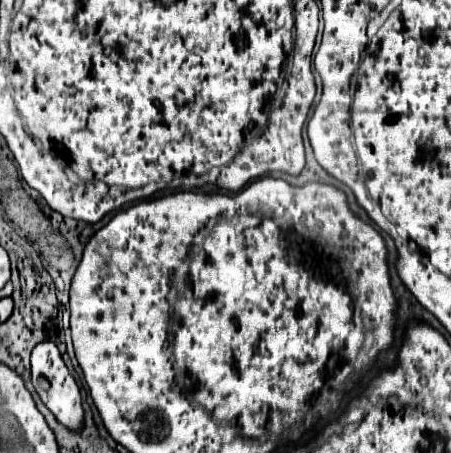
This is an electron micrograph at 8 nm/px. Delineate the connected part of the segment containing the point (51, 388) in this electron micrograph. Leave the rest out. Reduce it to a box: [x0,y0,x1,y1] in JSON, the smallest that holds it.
[31,342,85,432]

